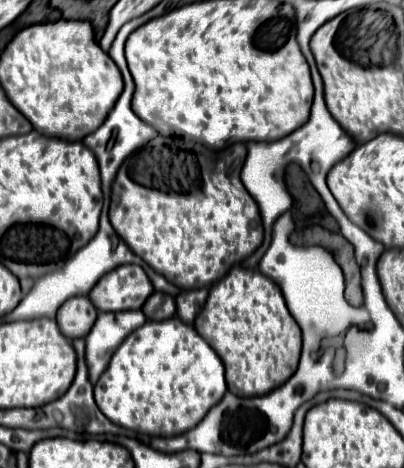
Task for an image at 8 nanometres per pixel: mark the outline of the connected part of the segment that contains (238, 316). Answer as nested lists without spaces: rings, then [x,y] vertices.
[[[234,266],[222,280],[218,280],[210,288],[210,296],[200,314],[196,316],[194,328],[196,332],[200,332],[200,336],[204,336],[204,340],[208,340],[208,344],[222,358],[226,368],[228,390],[236,396],[264,396],[276,390],[280,384],[284,384],[298,368],[302,348],[300,328],[288,312],[280,288],[258,270]]]

